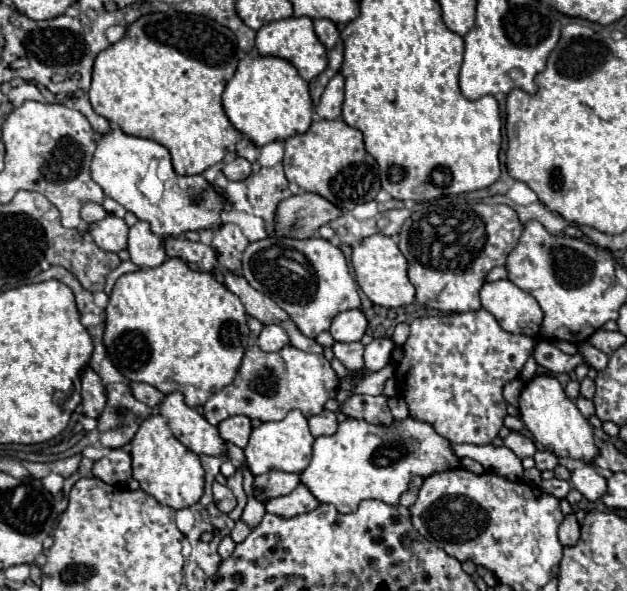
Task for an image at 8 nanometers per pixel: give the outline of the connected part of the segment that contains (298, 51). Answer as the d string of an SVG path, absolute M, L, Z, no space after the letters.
M306 16L284 18L284 20L276 20L262 26L256 32L256 50L260 56L276 56L276 58L288 60L304 80L312 80L326 70L326 48L320 44L312 28L312 20Z

